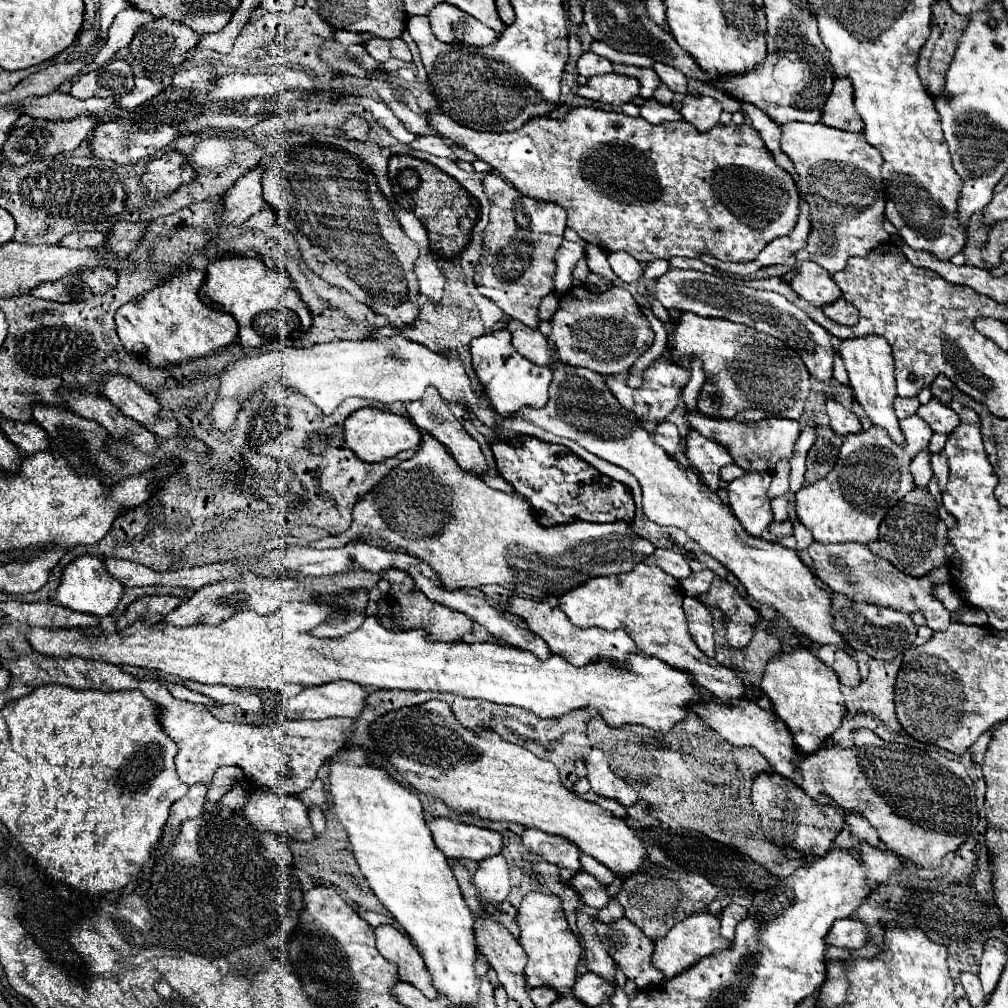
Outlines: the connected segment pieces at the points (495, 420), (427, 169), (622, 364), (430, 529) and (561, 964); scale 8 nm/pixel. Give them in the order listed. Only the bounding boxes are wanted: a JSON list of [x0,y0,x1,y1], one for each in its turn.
[[210,334,506,430],[388,154,478,258],[552,286,654,376],[310,434,656,600],[518,892,582,996]]

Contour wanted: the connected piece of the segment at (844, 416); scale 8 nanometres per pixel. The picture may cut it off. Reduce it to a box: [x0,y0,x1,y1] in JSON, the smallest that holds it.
[828,400,862,436]

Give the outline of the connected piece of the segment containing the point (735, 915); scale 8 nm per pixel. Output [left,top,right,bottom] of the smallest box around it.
[720,904,744,940]

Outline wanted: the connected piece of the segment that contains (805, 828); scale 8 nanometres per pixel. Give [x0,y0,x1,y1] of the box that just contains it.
[752,774,844,858]

